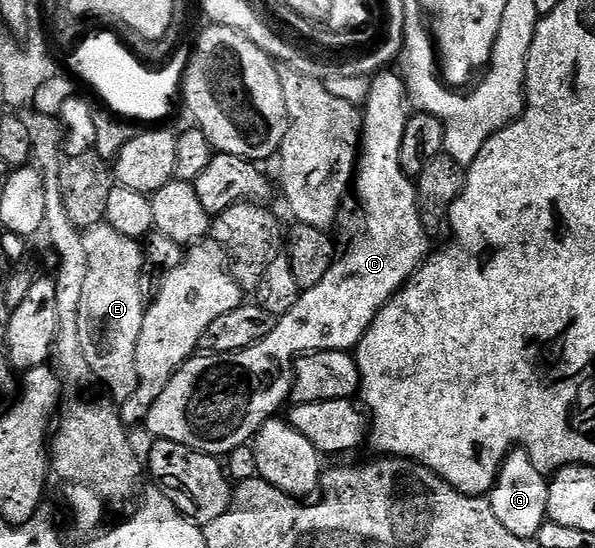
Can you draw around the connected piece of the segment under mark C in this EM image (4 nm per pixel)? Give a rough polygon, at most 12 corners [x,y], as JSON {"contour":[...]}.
{"contour":[[404,76],[363,105],[365,229],[242,352],[194,355],[143,428],[228,457],[290,399],[349,352],[430,255],[399,162]]}

